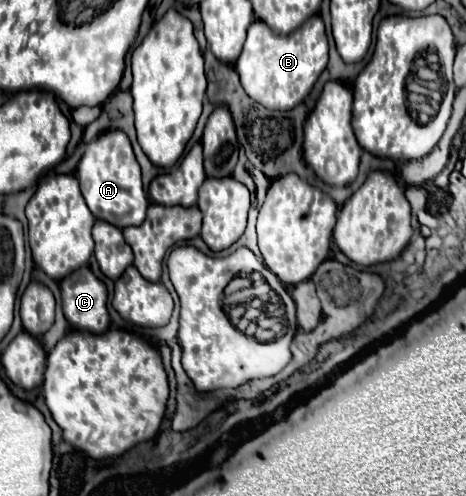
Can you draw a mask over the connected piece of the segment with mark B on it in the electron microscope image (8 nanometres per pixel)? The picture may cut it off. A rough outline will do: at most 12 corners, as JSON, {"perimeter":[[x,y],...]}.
{"perimeter":[[320,16],[292,34],[256,20],[236,72],[268,110],[292,110],[328,64]]}

